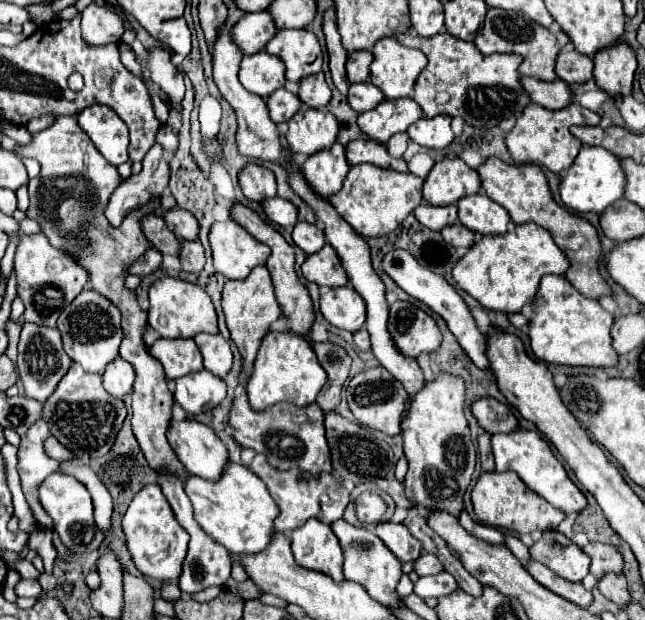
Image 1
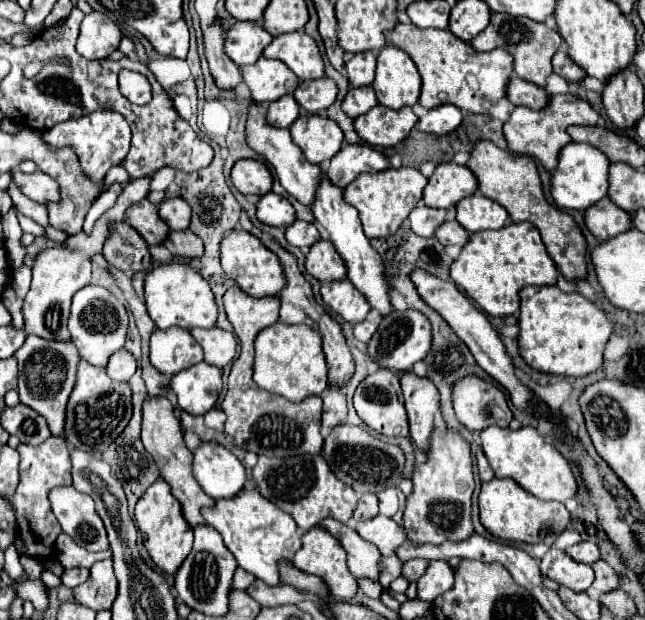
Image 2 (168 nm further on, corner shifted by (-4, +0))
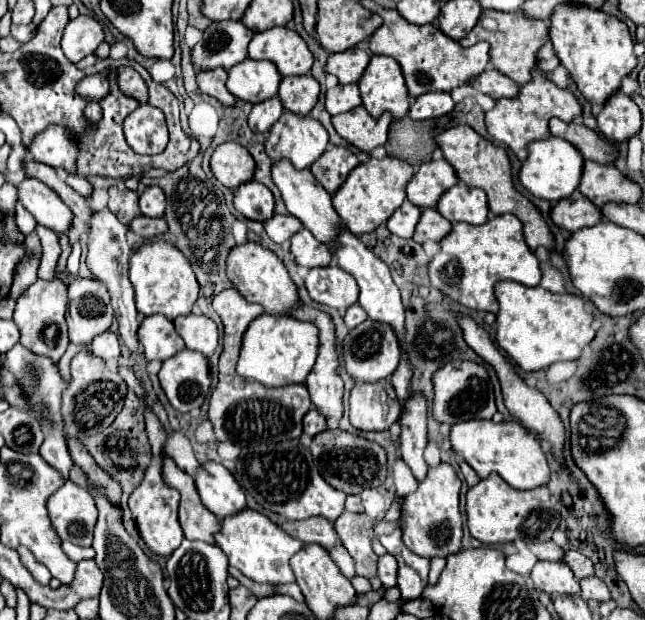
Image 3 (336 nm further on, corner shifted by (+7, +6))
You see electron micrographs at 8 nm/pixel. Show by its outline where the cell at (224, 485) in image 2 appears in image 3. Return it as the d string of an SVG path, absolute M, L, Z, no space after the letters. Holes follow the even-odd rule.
M206 462L198 468L196 488L202 504L214 512L218 520L224 520L246 508L244 490L238 486L234 476L218 462Z

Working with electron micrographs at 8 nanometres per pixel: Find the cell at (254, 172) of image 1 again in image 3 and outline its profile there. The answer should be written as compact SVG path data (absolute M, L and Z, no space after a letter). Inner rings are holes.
M224 142L216 146L212 158L210 158L210 170L214 178L226 186L226 188L238 188L240 184L246 184L254 176L254 158L250 152L236 144L236 142Z

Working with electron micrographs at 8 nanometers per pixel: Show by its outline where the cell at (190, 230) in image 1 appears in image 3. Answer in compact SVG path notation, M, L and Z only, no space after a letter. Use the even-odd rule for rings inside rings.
M148 186L140 194L140 210L144 216L154 216L160 218L166 208L166 196L158 186Z

